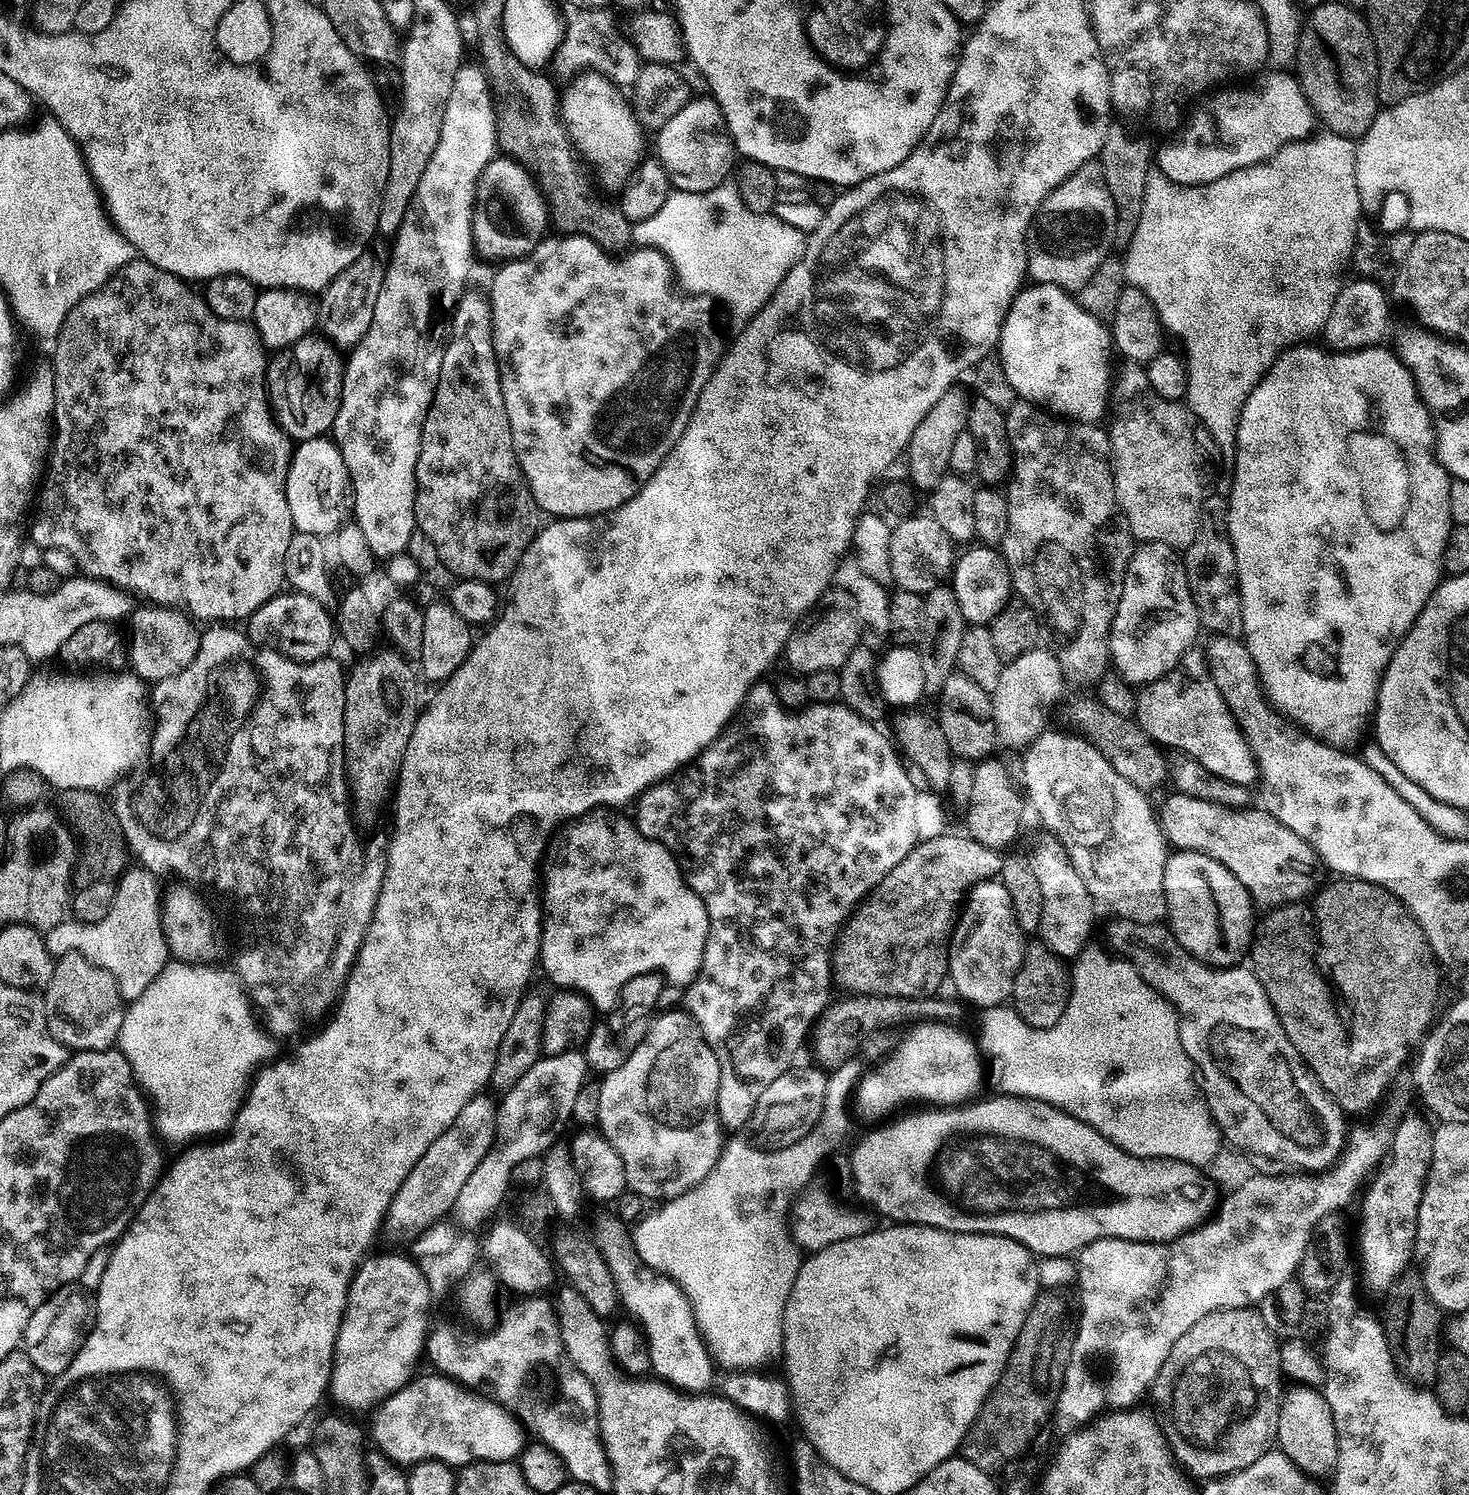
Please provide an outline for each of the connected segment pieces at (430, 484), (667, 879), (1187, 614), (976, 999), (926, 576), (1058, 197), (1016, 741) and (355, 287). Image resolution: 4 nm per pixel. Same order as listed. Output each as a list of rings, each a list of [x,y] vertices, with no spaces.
[[[466,290],[460,295],[456,302],[452,316],[452,333],[448,336],[448,345],[443,345],[439,353],[440,377],[436,383],[436,389],[432,395],[432,401],[428,407],[428,413],[424,419],[422,430],[422,446],[418,454],[418,466],[416,467],[416,501],[414,502],[414,514],[416,515],[416,527],[434,546],[438,546],[440,563],[446,569],[449,568],[456,578],[465,580],[485,580],[497,582],[496,580],[507,581],[511,577],[516,563],[522,558],[526,546],[535,538],[542,527],[542,513],[534,502],[534,494],[530,494],[530,486],[522,474],[520,464],[516,461],[514,442],[510,434],[510,418],[506,418],[506,406],[502,402],[502,386],[498,374],[498,362],[492,345],[492,302],[487,295],[480,292]]]
[[[600,810],[595,814],[583,816],[575,823],[575,826],[567,829],[568,837],[564,840],[564,845],[556,852],[556,857],[552,860],[552,865],[547,865],[546,873],[542,878],[542,923],[540,926],[540,958],[539,967],[544,968],[544,972],[556,983],[555,987],[569,992],[581,992],[586,999],[592,1003],[593,1009],[597,1013],[607,1014],[617,1007],[620,1002],[620,991],[630,978],[638,978],[638,974],[647,972],[659,972],[663,975],[669,985],[677,984],[680,990],[687,989],[688,985],[695,980],[700,973],[700,968],[704,962],[704,947],[708,937],[708,915],[706,906],[698,894],[685,882],[683,874],[680,872],[680,864],[676,861],[676,855],[662,842],[654,842],[646,838],[636,829],[635,823],[628,820],[624,814],[617,814],[615,811]]]
[[[1162,542],[1137,543],[1108,635],[1111,667],[1130,685],[1153,684],[1176,668],[1186,650],[1197,643],[1196,635],[1201,632],[1181,553]]]
[[[996,878],[975,881],[963,897],[962,907],[955,917],[948,941],[947,979],[950,984],[952,980],[953,986],[956,987],[955,995],[969,1005],[978,1004],[982,1010],[1003,1005],[1011,997],[1014,978],[1018,974],[1018,966],[1024,957],[1025,947],[1026,936],[1016,924],[1010,894],[1006,894],[1006,886]]]
[[[909,514],[893,527],[890,534],[890,570],[897,589],[925,593],[941,587],[949,579],[958,555],[957,545],[931,514]]]
[[[1089,162],[1078,166],[1074,174],[1067,176],[1040,203],[1040,209],[1028,228],[1028,276],[1037,284],[1053,284],[1073,294],[1079,293],[1080,288],[1090,282],[1090,274],[1098,270],[1098,262],[1113,251],[1112,239],[1118,236],[1116,221],[1114,200],[1106,188],[1099,163]]]
[[[1035,646],[1009,659],[998,674],[998,686],[992,691],[992,709],[996,739],[1008,748],[1023,749],[1049,727],[1052,707],[1064,692],[1066,677],[1058,658],[1047,647]]]
[[[372,254],[359,256],[321,293],[317,303],[317,327],[321,335],[335,347],[355,347],[370,328],[378,291],[384,285],[384,270],[385,265],[381,261],[379,264]]]

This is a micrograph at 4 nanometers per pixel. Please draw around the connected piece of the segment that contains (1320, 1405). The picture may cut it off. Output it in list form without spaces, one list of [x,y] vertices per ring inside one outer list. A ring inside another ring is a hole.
[[[1292,1386],[1283,1393],[1275,1443],[1286,1453],[1290,1462],[1308,1478],[1335,1473],[1338,1462],[1338,1438],[1334,1418],[1323,1391],[1309,1386]]]

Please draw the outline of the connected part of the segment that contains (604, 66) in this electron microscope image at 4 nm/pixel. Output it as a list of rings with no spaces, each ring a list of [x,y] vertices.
[[[596,10],[591,14],[584,14],[581,20],[576,20],[567,25],[564,36],[561,38],[552,59],[550,68],[553,68],[560,76],[575,78],[589,72],[599,73],[611,80],[617,86],[630,86],[638,78],[642,61],[636,52],[636,47],[620,33],[616,33],[612,26],[609,13],[604,10]]]

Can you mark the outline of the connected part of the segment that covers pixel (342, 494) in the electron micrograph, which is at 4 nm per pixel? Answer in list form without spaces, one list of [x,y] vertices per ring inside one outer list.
[[[323,435],[299,441],[293,447],[287,470],[286,498],[296,532],[321,538],[335,535],[347,519],[349,494],[348,471],[334,440]]]

